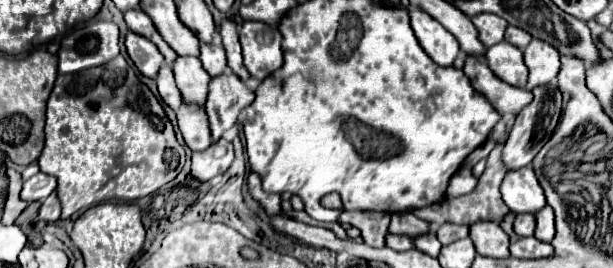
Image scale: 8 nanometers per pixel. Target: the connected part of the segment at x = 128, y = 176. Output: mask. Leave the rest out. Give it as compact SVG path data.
M122 55L98 69L58 75L48 99L44 133L46 141L38 165L42 173L58 179L56 193L62 205L62 219L104 201L134 201L146 197L170 183L184 167L184 147L178 143L170 119Z

